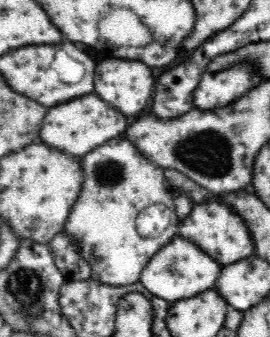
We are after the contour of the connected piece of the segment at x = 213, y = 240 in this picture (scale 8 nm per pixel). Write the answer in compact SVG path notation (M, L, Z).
M206 201L200 205L194 205L194 209L187 219L178 225L178 233L184 238L192 241L201 251L214 255L216 262L220 265L228 265L234 261L240 261L254 253L254 240L248 235L250 230L246 227L244 219L236 215L226 203L222 201Z

